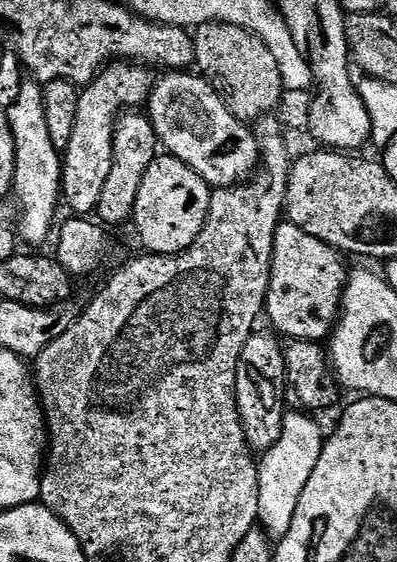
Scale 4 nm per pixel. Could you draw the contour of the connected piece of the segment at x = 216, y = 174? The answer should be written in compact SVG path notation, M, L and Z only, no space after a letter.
M168 72L163 75L165 78L155 83L152 87L152 95L149 96L148 101L146 103L146 113L149 118L152 119L152 123L154 124L154 132L160 138L163 149L165 150L171 157L177 158L178 160L182 160L185 162L189 168L191 168L194 172L198 172L198 176L202 176L202 180L206 180L206 184L213 188L223 188L226 186L234 186L237 185L249 178L252 177L253 174L256 173L259 165L260 165L260 138L257 137L255 133L251 134L249 127L245 125L245 123L239 122L234 115L230 112L230 108L226 103L224 103L223 96L218 93L209 82L205 80L199 73L196 72Z

